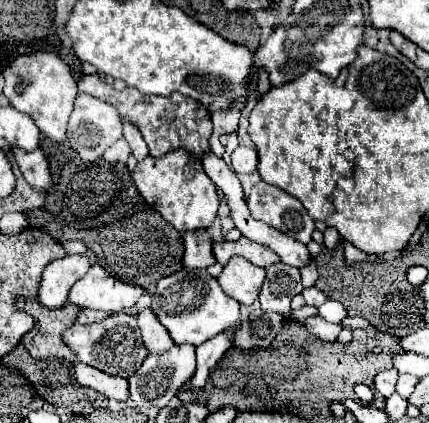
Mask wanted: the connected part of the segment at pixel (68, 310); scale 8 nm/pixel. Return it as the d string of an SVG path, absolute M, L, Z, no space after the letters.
M18 298L18 306L24 312L32 314L36 320L36 326L22 338L22 344L34 358L48 358L48 352L72 352L62 342L62 332L76 322L76 316L80 312L76 304L68 302L58 310L48 310L38 300Z

